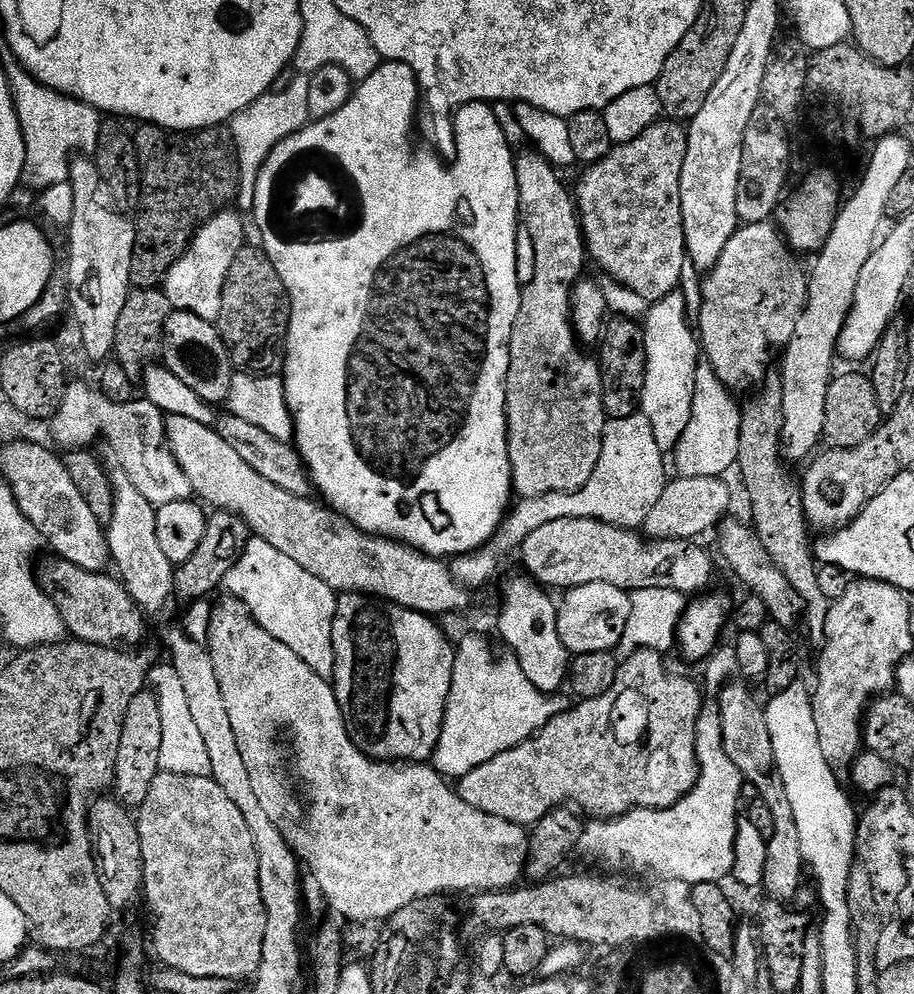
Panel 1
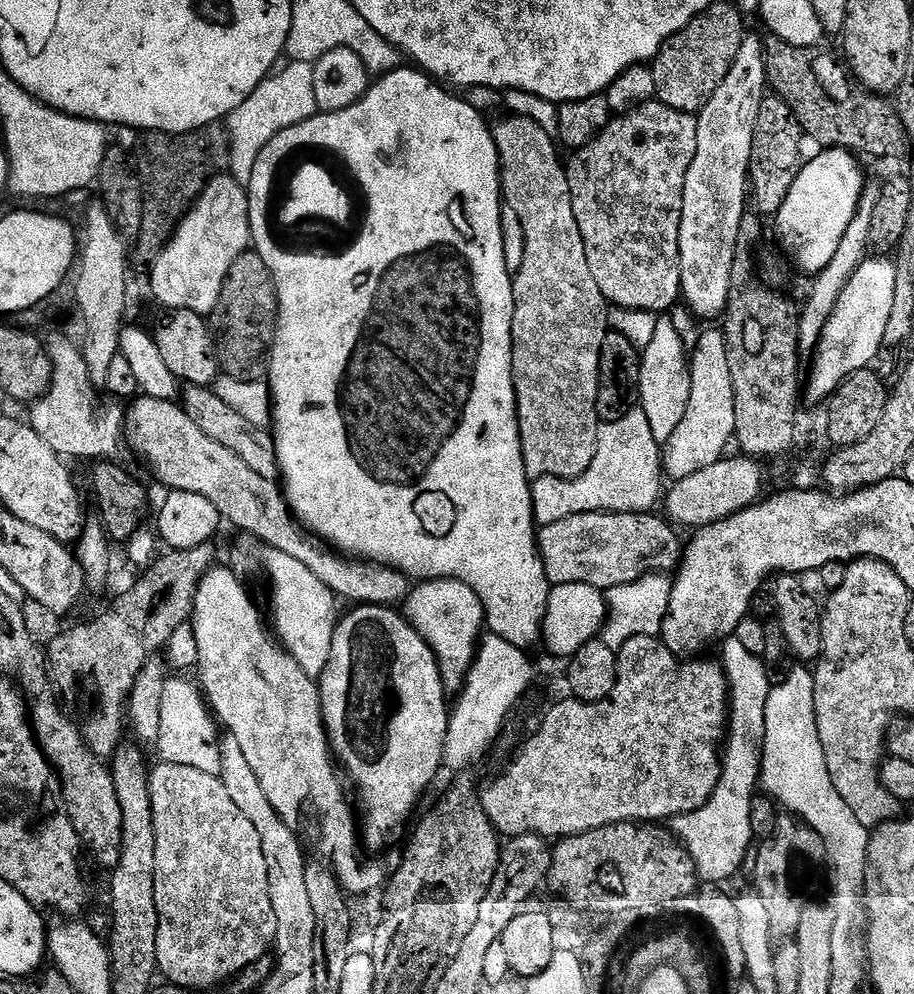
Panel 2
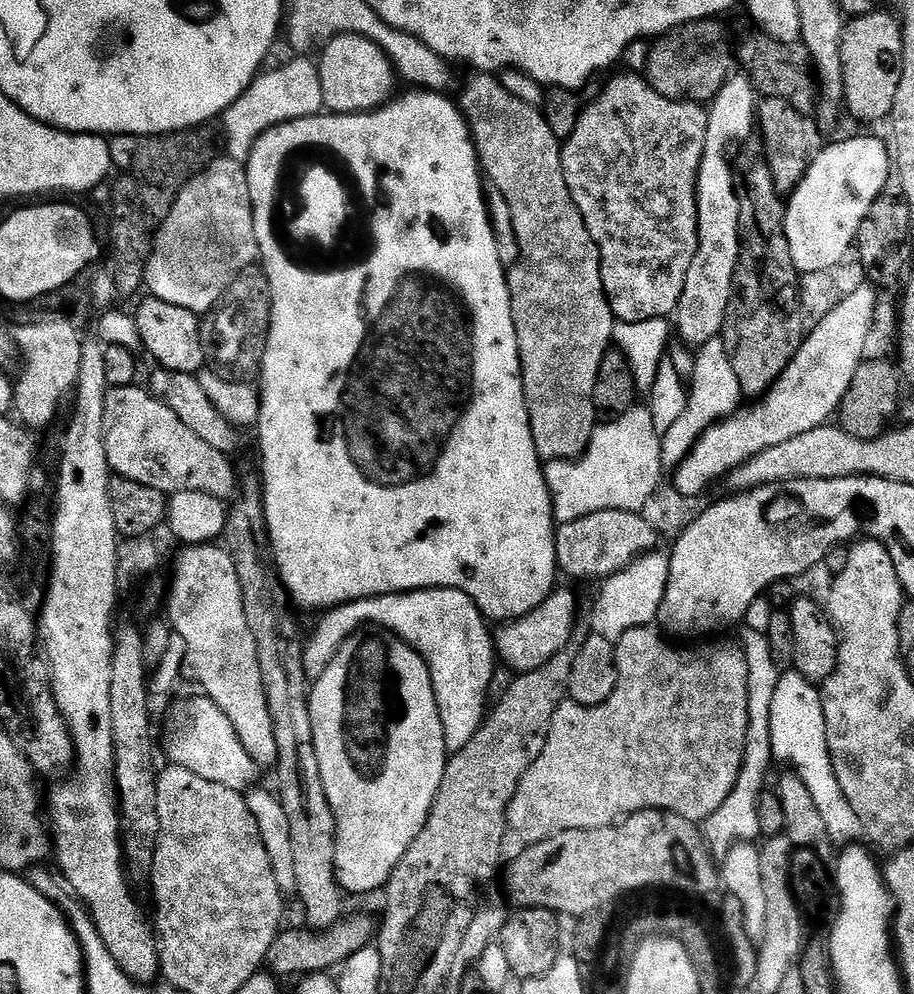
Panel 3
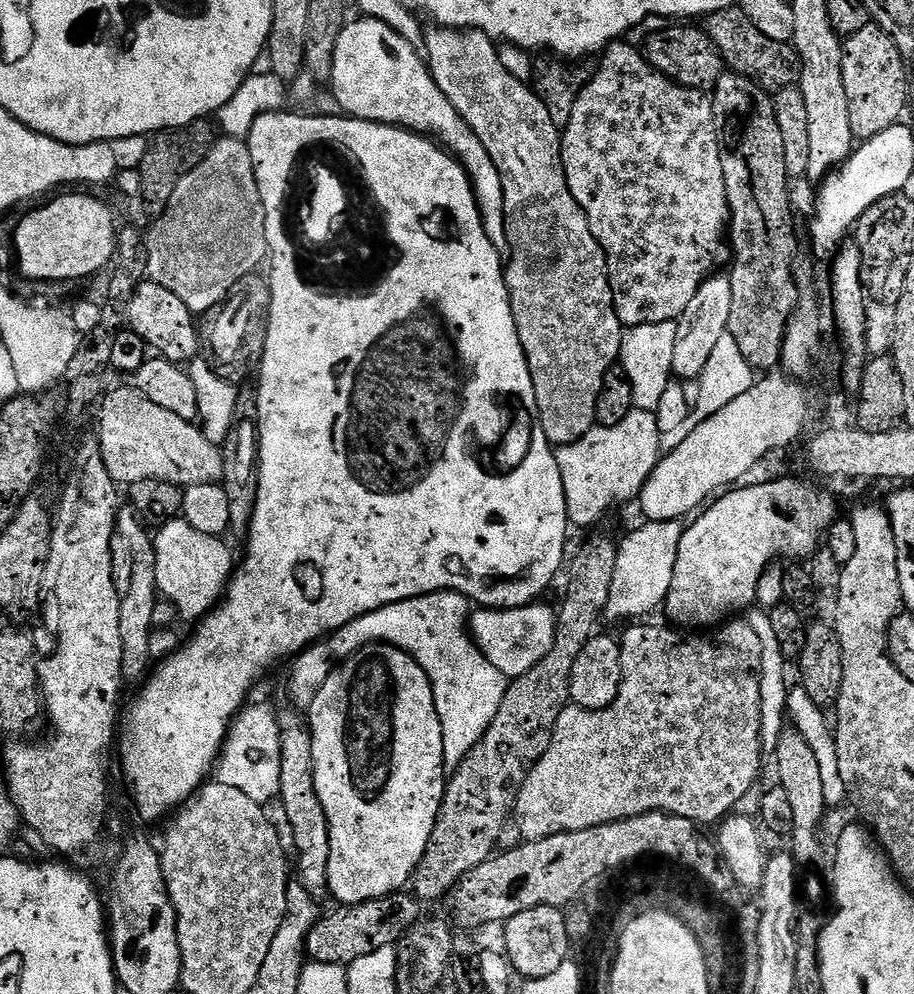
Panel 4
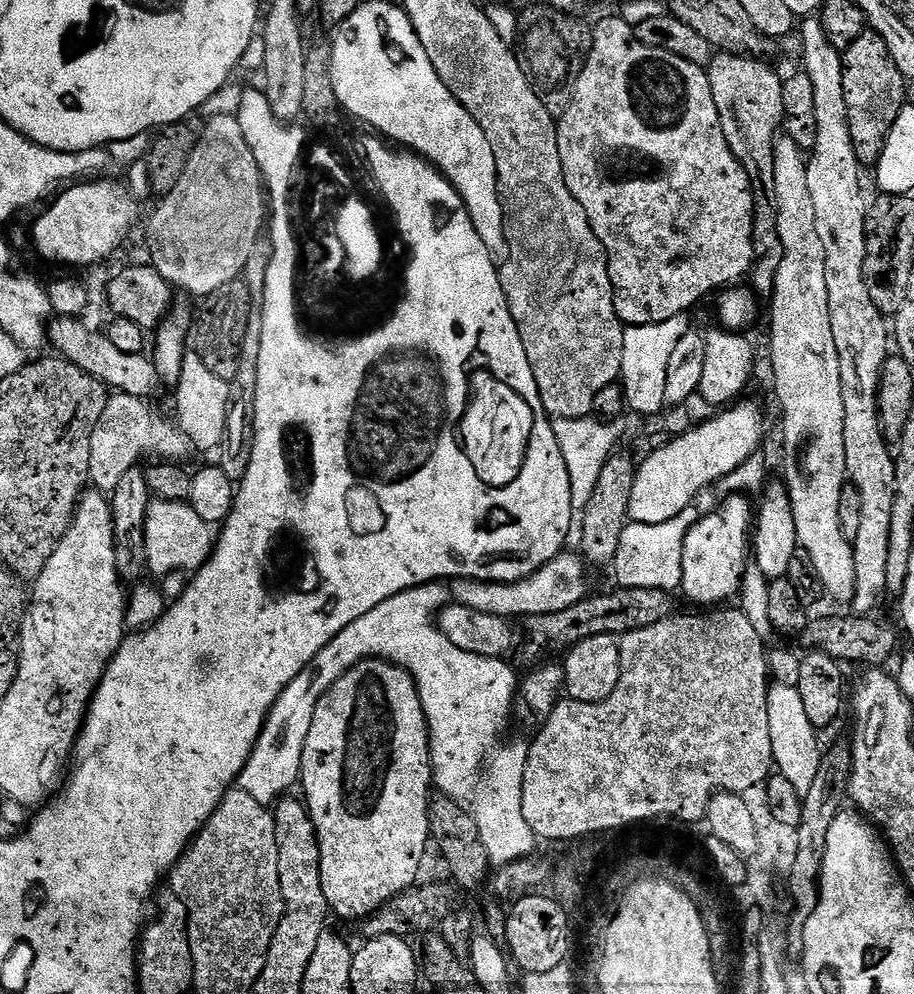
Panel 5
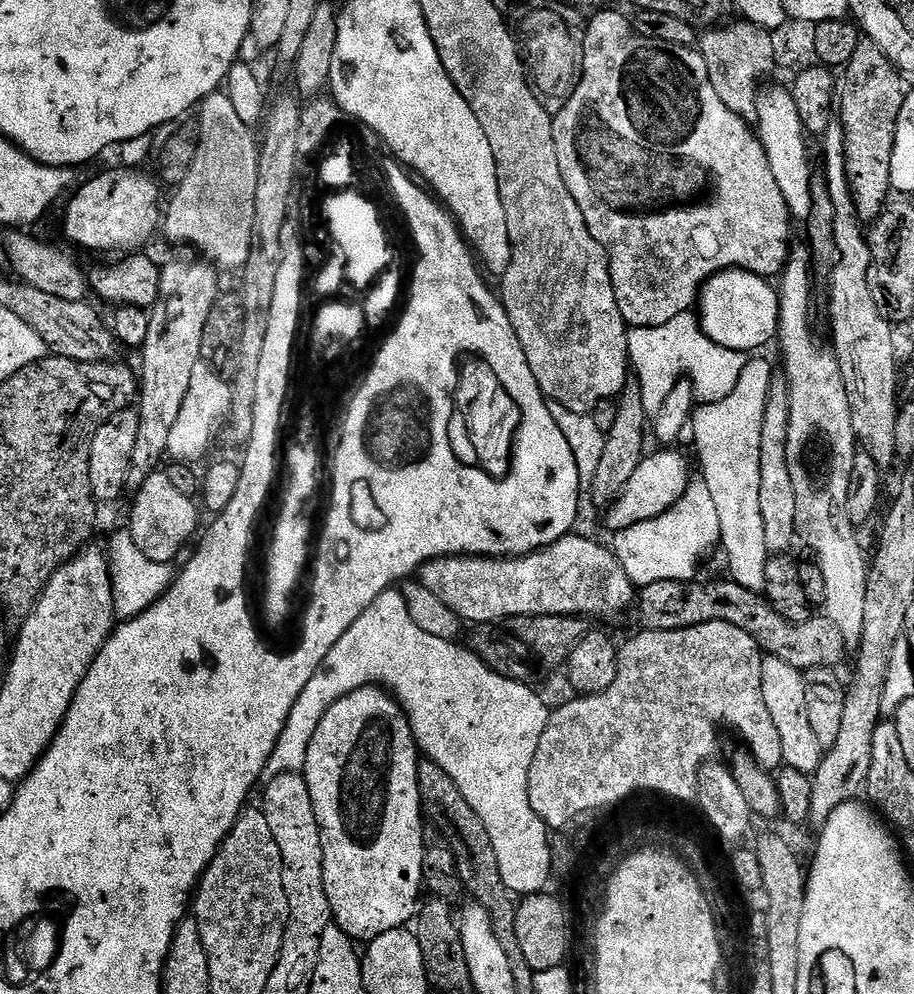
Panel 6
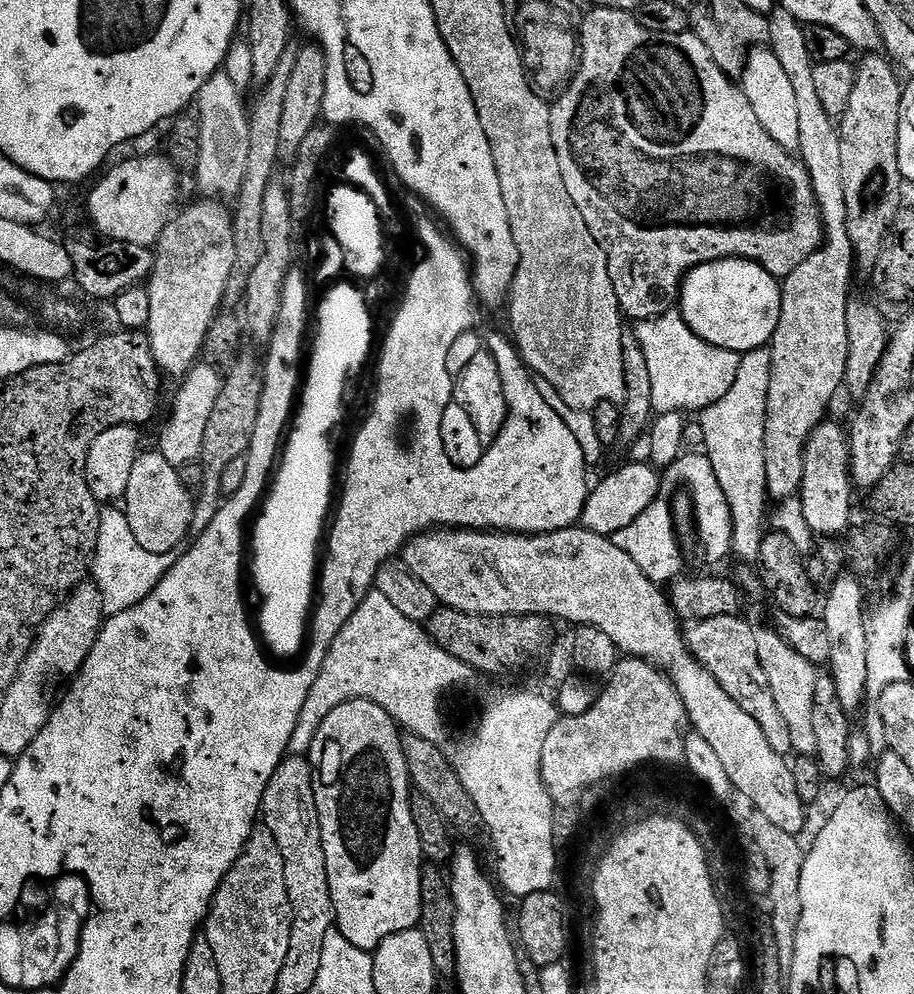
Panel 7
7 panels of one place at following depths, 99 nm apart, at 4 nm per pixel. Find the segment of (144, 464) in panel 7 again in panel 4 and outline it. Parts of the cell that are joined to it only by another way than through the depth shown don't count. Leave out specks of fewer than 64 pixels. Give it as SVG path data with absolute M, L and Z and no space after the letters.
M183 518L168 520L159 525L154 536L156 590L163 599L172 603L181 621L199 622L220 603L221 589L225 587L234 568L232 552L224 542L221 537L194 530L194 526L190 526L190 522Z

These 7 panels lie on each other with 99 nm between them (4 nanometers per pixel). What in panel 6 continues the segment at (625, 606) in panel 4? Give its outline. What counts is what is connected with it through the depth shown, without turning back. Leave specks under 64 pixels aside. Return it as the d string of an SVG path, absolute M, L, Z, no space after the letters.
M703 478L691 479L682 498L673 508L666 510L666 514L659 516L657 520L638 522L626 530L615 533L614 551L622 570L631 578L633 585L643 586L654 582L674 582L675 580L695 580L704 560L704 555L720 543L720 531L722 525L718 518L718 509L714 503L710 490L707 489Z

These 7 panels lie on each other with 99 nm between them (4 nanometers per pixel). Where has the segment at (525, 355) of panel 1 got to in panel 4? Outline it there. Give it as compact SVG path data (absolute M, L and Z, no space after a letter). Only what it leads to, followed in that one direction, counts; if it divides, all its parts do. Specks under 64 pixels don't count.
M432 26L424 37L423 51L428 71L438 90L446 94L466 126L470 126L478 136L486 154L494 158L494 166L498 166L508 239L504 281L508 287L514 326L518 326L518 338L534 382L534 412L538 417L538 427L554 446L573 444L596 424L598 390L602 388L602 378L620 359L625 329L614 310L612 287L608 281L608 257L604 255L598 238L594 238L590 222L574 194L570 194L570 186L566 182L560 153L561 129L554 126L550 110L546 110L542 98L538 98L525 81L514 78L514 74L502 66L497 41L486 33L475 28Z

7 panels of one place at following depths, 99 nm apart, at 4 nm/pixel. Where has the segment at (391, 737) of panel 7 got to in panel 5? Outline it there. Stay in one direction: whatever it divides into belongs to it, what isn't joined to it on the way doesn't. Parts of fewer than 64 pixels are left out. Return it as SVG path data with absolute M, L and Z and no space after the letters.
M363 660L361 664L354 665L338 678L336 684L330 686L328 692L317 704L314 722L310 722L310 734L306 734L306 750L302 750L299 787L304 788L302 799L308 805L308 813L311 814L316 827L316 844L320 847L322 894L326 894L329 909L335 915L337 912L344 920L357 920L357 922L367 920L388 900L393 900L398 894L408 891L417 883L416 875L420 872L420 859L428 848L428 842L430 844L429 803L434 792L431 741L432 739L428 737L428 723L424 707L416 689L416 679L412 677L411 672L390 660Z

